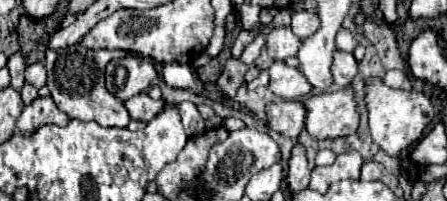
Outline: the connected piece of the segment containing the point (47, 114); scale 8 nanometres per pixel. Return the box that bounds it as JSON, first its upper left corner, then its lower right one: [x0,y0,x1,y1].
[16,98,70,134]

